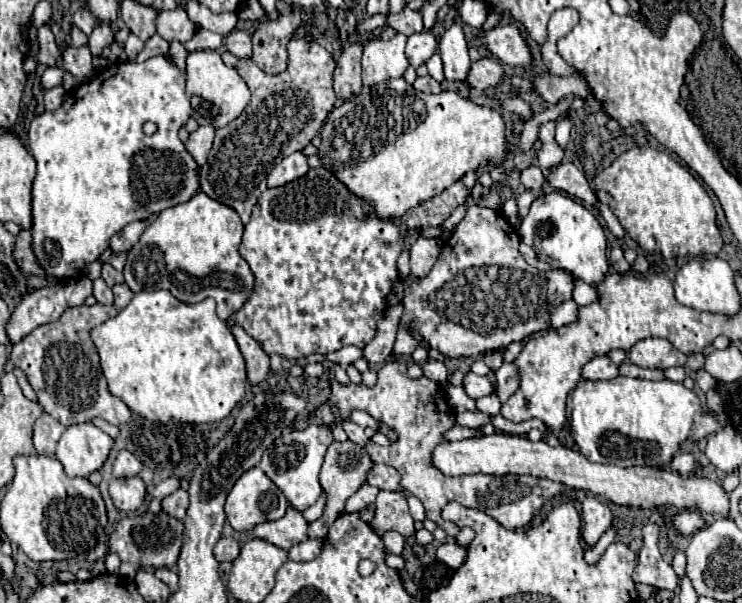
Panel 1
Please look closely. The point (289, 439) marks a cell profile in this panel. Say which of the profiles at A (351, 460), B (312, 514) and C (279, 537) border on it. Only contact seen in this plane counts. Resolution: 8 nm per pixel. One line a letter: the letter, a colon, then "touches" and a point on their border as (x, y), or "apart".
A: touches (321, 466)
B: touches (311, 505)
C: touches (295, 509)

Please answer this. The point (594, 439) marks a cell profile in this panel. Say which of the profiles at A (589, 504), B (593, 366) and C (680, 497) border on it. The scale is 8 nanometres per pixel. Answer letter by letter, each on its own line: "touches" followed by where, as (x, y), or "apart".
A: apart
B: touches (600, 379)
C: touches (613, 463)

